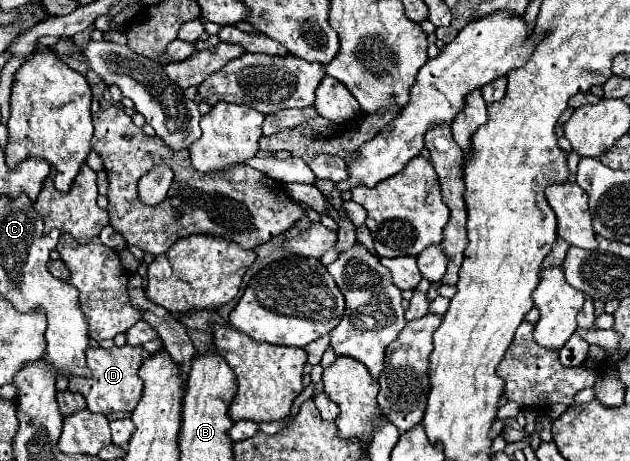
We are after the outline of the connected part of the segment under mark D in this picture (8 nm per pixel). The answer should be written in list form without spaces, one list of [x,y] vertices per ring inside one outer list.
[[[113,345],[111,349],[89,347],[85,353],[87,353],[87,367],[91,369],[91,377],[71,377],[69,391],[81,393],[87,401],[87,409],[93,413],[109,415],[109,413],[125,411],[127,415],[131,415],[143,391],[143,381],[139,379],[137,371],[143,365],[143,361],[149,357],[149,353],[143,347],[131,347],[131,345],[123,345],[123,347]]]

